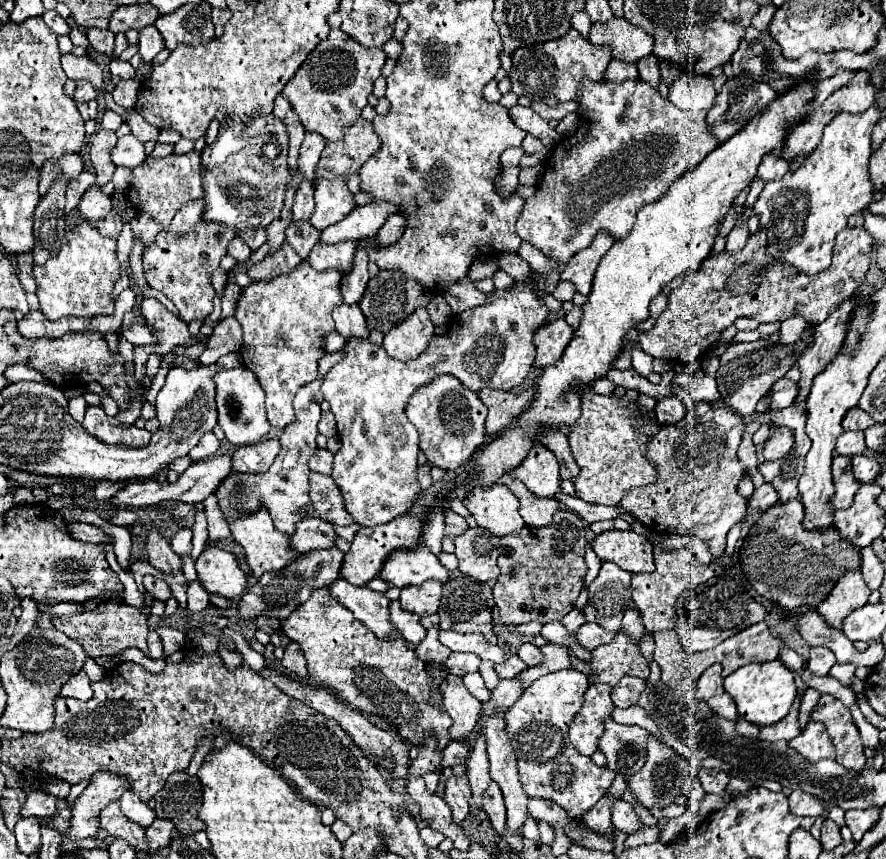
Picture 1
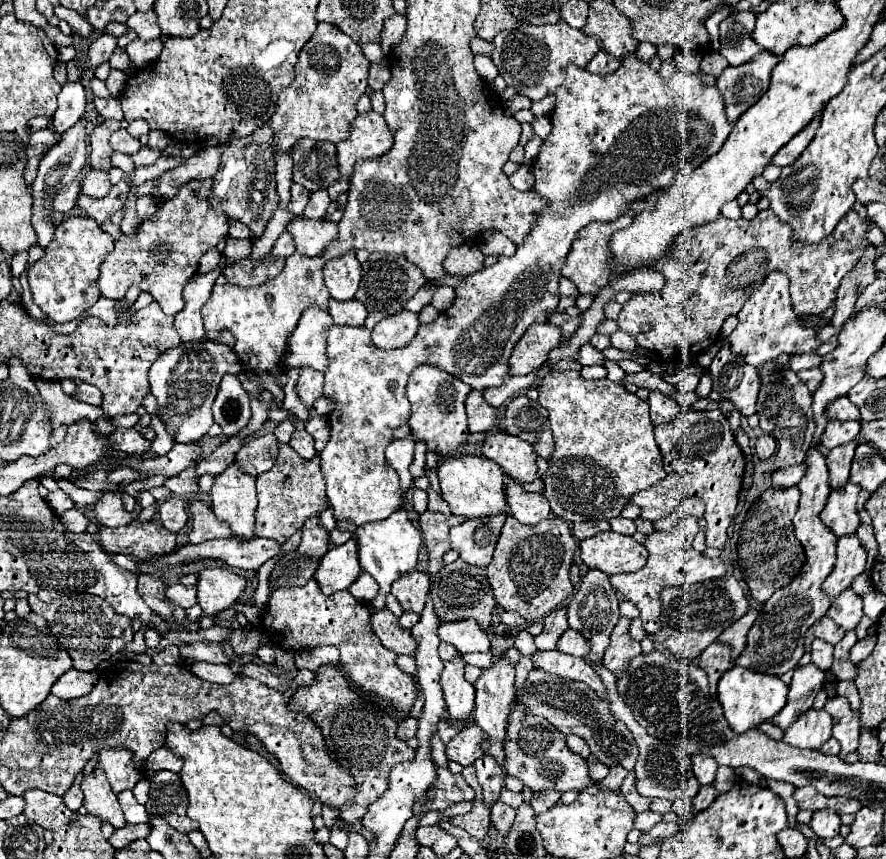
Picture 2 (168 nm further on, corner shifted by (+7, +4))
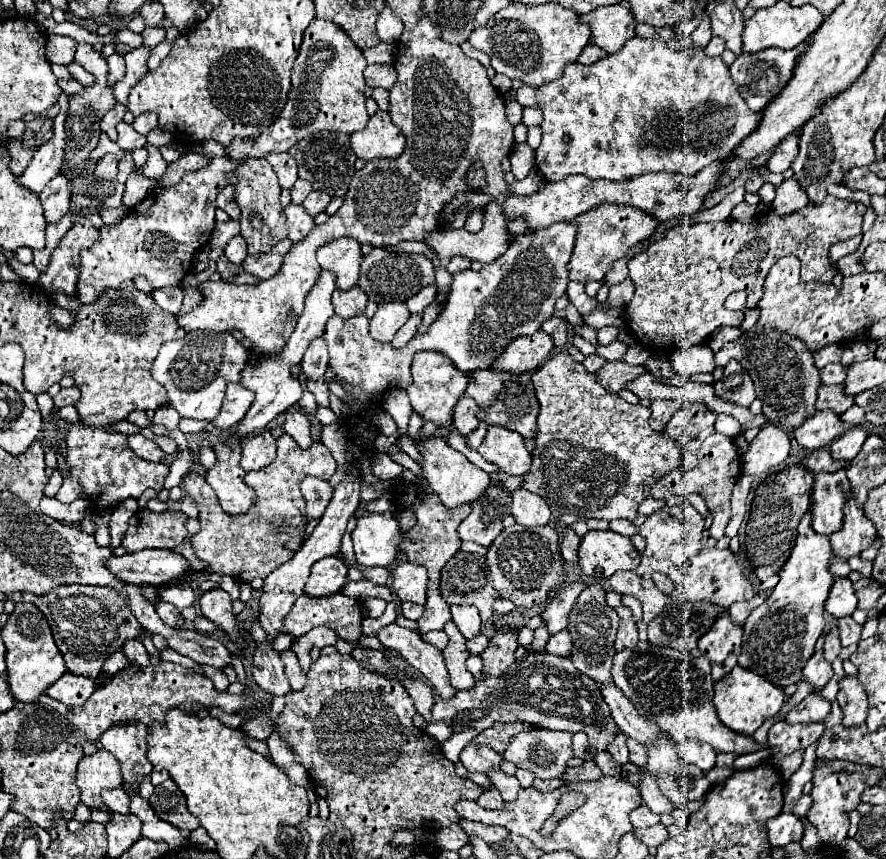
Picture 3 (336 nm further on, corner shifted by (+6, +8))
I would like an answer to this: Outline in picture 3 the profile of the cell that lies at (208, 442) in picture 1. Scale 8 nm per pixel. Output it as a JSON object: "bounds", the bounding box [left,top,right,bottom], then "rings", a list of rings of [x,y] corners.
{"bounds":[56,425,168,511],"rings":[[[68,425],[66,429],[66,465],[68,471],[62,473],[64,483],[56,493],[60,503],[72,503],[76,499],[88,499],[92,511],[108,511],[128,497],[138,499],[146,489],[154,489],[156,493],[164,489],[164,479],[168,475],[166,463],[150,463],[138,457],[124,433],[112,431],[108,427],[84,427],[84,425]]]}

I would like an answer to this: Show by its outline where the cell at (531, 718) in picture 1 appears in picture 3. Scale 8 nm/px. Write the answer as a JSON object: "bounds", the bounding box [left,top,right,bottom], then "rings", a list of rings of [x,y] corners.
{"bounds":[504,729,572,779],"rings":[[[532,729],[514,737],[504,753],[504,759],[514,763],[520,769],[532,771],[540,779],[554,779],[566,771],[568,759],[572,759],[572,735],[568,731],[550,731],[550,729]]]}

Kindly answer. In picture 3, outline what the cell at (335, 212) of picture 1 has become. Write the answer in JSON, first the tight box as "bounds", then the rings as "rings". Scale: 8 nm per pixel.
{"bounds":[302,191,330,215],"rings":[[[312,191],[308,197],[306,197],[306,201],[302,203],[302,207],[308,211],[308,215],[318,215],[318,213],[322,213],[326,207],[328,207],[328,203],[330,203],[330,195],[328,193],[324,193],[324,191]]]}

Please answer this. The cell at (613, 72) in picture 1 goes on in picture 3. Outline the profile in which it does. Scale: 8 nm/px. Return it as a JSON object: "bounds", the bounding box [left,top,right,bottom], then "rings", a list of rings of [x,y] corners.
{"bounds":[578,43,606,65],"rings":[[[588,43],[586,49],[582,49],[582,55],[578,57],[578,63],[582,63],[582,65],[592,65],[592,63],[600,61],[602,57],[606,57],[606,51],[600,49],[600,47],[594,45],[594,43]]]}

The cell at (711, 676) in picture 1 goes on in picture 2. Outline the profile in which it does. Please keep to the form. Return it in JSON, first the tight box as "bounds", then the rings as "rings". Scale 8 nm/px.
{"bounds":[699,641,733,695],"rings":[[[715,641],[715,643],[709,645],[709,647],[701,653],[701,657],[699,657],[699,667],[707,673],[709,693],[711,693],[711,695],[715,695],[715,691],[717,691],[717,681],[719,681],[719,677],[733,667],[729,653],[731,653],[731,647],[729,647],[729,645],[721,645],[719,641]]]}

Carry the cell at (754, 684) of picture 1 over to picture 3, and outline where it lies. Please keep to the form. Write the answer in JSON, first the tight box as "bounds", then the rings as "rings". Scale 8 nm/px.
{"bounds":[712,665,784,735],"rings":[[[736,665],[726,677],[722,677],[720,681],[714,683],[714,697],[712,697],[714,709],[720,717],[720,721],[742,735],[754,735],[754,731],[770,717],[774,717],[782,703],[784,703],[784,689],[774,687],[770,681],[762,679],[760,675],[742,669],[740,665]]]}

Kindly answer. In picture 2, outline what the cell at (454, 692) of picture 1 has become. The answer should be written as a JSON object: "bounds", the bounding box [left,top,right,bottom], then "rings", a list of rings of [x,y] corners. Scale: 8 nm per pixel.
{"bounds":[439,657,475,721],"rings":[[[461,657],[447,661],[439,681],[451,721],[467,721],[475,705],[475,689],[463,679],[463,667],[465,663]]]}

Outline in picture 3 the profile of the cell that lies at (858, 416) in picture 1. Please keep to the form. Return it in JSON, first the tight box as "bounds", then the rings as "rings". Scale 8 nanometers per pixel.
{"bounds":[816,385,854,415],"rings":[[[820,385],[816,409],[832,409],[834,413],[842,415],[850,405],[854,405],[854,397],[844,393],[844,385]]]}

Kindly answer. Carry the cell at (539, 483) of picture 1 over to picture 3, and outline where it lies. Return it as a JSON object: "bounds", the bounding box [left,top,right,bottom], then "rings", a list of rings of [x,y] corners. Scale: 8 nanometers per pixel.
{"bounds":[478,427,532,475],"rings":[[[488,427],[488,433],[478,447],[478,453],[488,461],[498,465],[508,475],[526,475],[532,465],[532,457],[524,447],[520,433],[506,427]]]}

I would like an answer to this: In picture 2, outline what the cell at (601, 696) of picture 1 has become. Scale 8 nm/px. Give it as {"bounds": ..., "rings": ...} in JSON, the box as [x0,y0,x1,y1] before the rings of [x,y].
{"bounds":[567,735,589,759],"rings":[[[567,735],[567,745],[569,745],[569,749],[571,749],[573,753],[581,755],[583,759],[589,757],[589,745],[585,743],[585,739],[581,739],[581,737],[577,737],[577,735]]]}

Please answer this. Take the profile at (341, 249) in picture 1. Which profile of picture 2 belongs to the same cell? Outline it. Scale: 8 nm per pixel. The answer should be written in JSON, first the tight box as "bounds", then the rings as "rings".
{"bounds":[287,217,337,257],"rings":[[[295,217],[295,221],[291,221],[287,229],[295,239],[297,251],[305,257],[317,257],[325,253],[329,243],[337,239],[337,223],[333,221],[313,221],[307,217]]]}

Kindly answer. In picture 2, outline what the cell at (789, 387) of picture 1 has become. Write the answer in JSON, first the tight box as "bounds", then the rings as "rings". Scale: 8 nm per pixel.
{"bounds":[797,369,823,393],"rings":[[[807,369],[807,371],[799,371],[797,377],[801,377],[801,381],[805,381],[805,385],[809,387],[809,391],[813,393],[813,391],[819,387],[823,375],[821,375],[819,369]]]}

